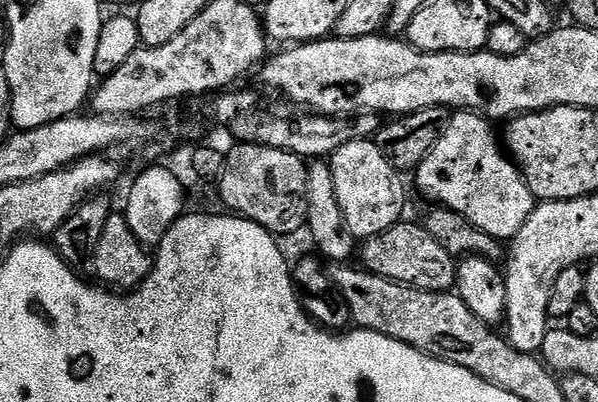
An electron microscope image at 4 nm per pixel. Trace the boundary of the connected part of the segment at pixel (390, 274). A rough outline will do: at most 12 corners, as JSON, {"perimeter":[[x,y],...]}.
{"perimeter":[[403,219],[360,245],[367,273],[429,293],[455,288],[456,258]]}

